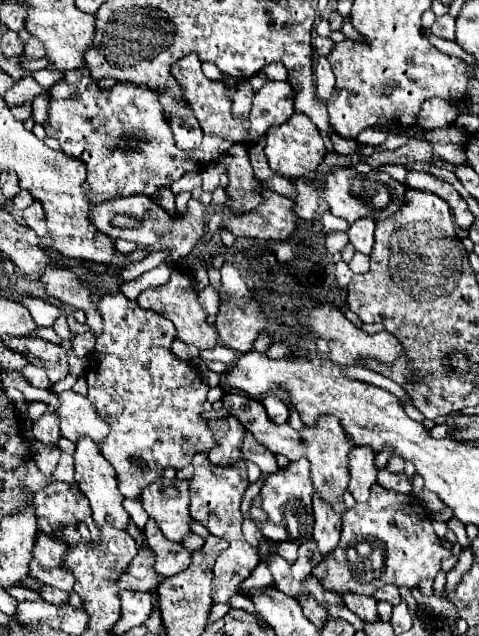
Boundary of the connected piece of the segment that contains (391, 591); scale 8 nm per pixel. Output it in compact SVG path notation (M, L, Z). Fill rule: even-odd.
M385 586L383 590L377 590L377 594L373 596L375 600L385 600L393 606L397 606L401 602L401 594L399 594L399 588L397 586Z

